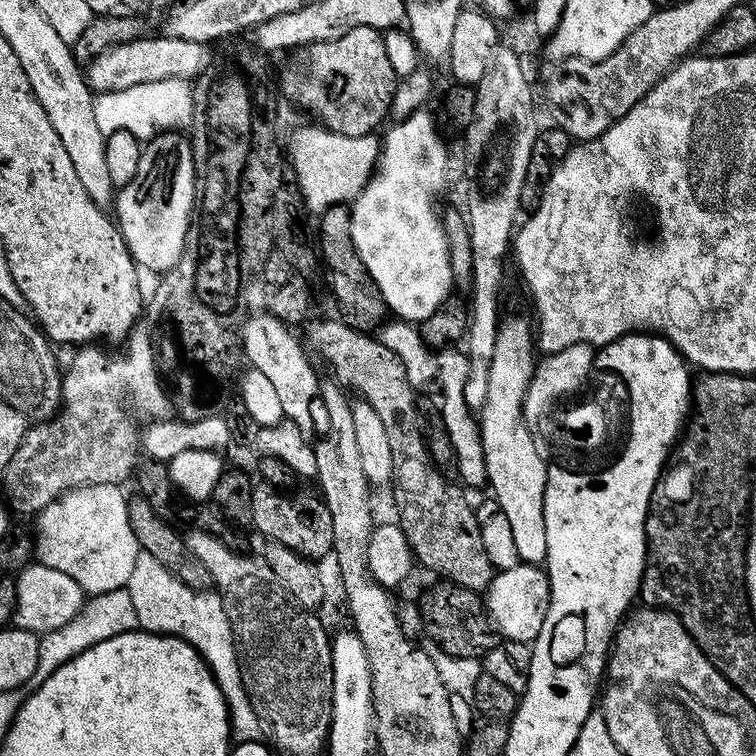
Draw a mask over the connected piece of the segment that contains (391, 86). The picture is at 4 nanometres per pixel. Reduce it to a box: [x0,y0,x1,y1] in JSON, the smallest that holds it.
[278,26,398,136]

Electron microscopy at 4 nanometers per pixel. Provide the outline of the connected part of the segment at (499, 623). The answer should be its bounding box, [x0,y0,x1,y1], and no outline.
[484,563,549,643]

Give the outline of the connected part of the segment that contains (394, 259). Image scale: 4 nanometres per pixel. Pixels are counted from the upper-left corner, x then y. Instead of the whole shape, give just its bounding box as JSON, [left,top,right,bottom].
[351,110,455,322]

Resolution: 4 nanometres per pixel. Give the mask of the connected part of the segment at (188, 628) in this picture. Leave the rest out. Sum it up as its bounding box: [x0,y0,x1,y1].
[127,552,262,741]

